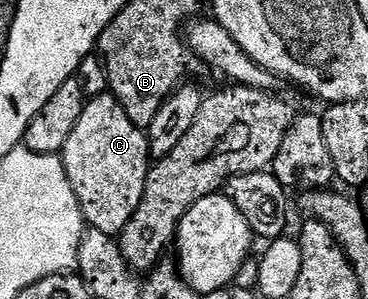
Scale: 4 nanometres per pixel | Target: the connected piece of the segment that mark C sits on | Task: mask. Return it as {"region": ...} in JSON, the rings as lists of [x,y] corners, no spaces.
{"region":[[[107,92],[87,101],[60,157],[64,172],[74,185],[85,225],[111,236],[121,234],[124,224],[132,220],[132,212],[140,208],[144,184],[152,165],[147,131],[132,124],[122,105]]]}

